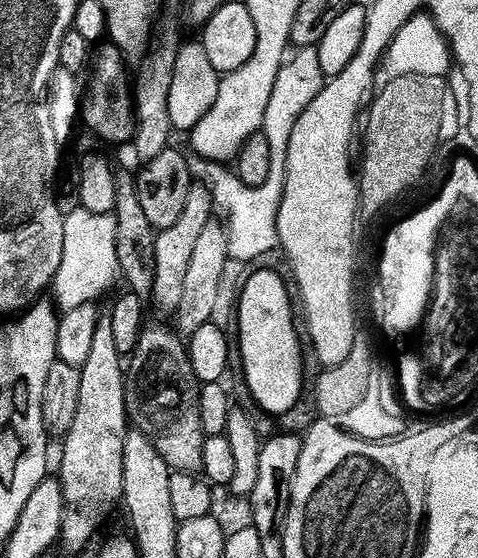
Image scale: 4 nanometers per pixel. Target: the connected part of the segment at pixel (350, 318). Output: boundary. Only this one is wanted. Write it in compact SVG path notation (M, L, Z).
M367 52L357 53L356 60L346 63L346 67L338 75L327 78L324 85L310 99L306 111L298 115L298 123L294 123L294 131L290 131L290 147L286 147L286 167L284 168L284 195L280 200L278 215L276 216L276 236L279 248L284 248L284 253L288 256L288 261L292 264L292 273L296 276L296 285L300 288L300 301L304 304L304 317L308 320L308 333L312 336L312 349L316 352L316 359L323 368L332 368L342 364L346 357L350 355L351 345L354 343L358 330L356 324L356 313L352 310L352 260L354 254L349 250L349 229L354 221L354 203L358 196L358 181L354 176L354 161L348 158L348 148L352 145L352 128L356 125L356 68L364 65L368 61Z

